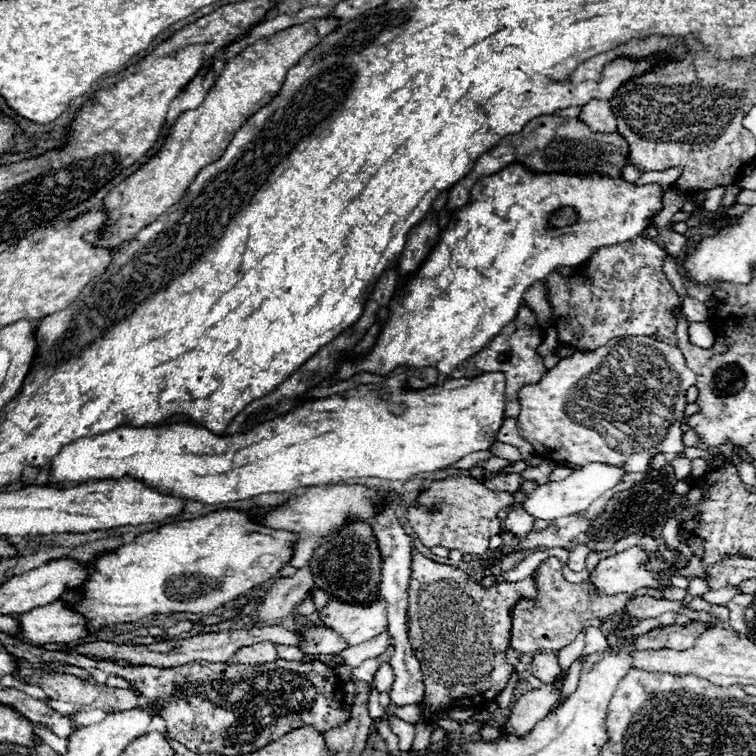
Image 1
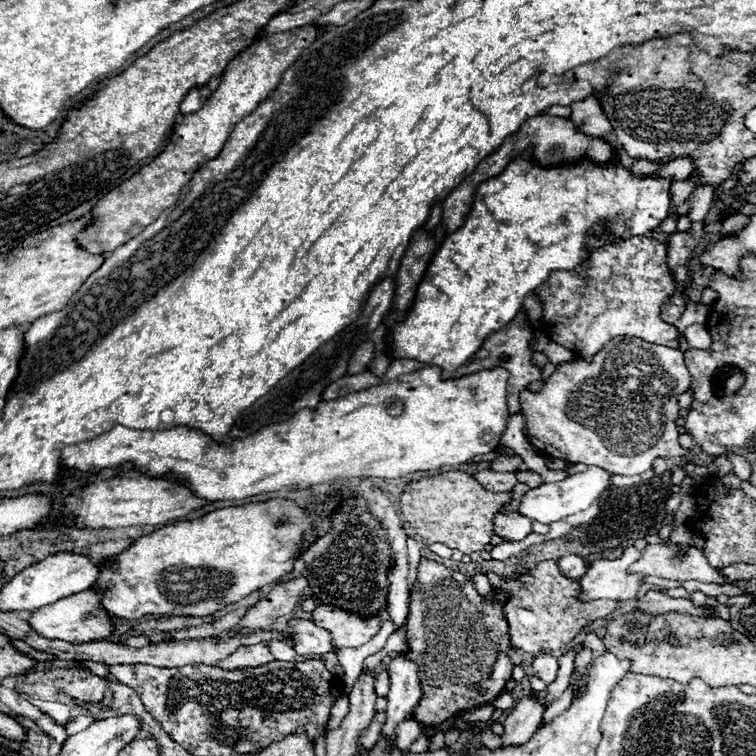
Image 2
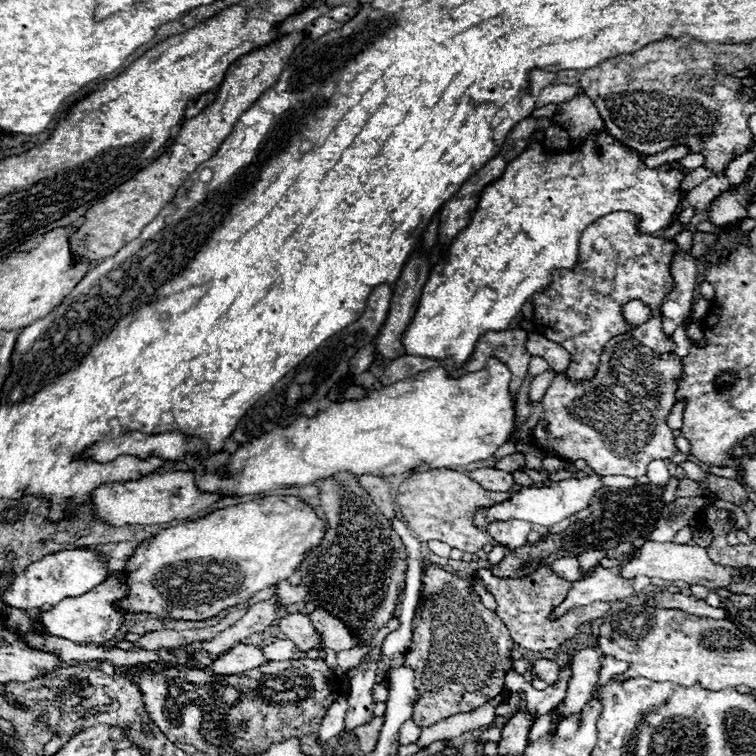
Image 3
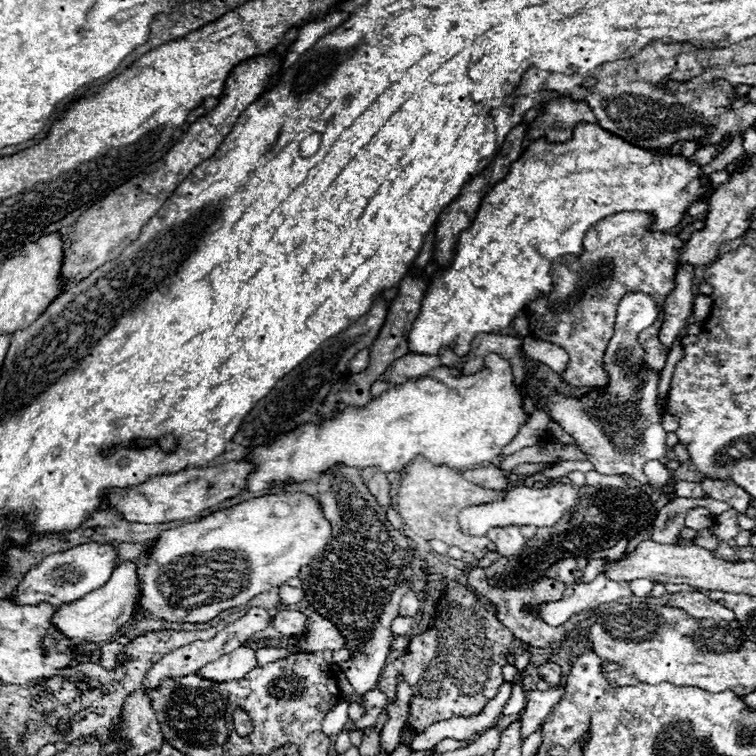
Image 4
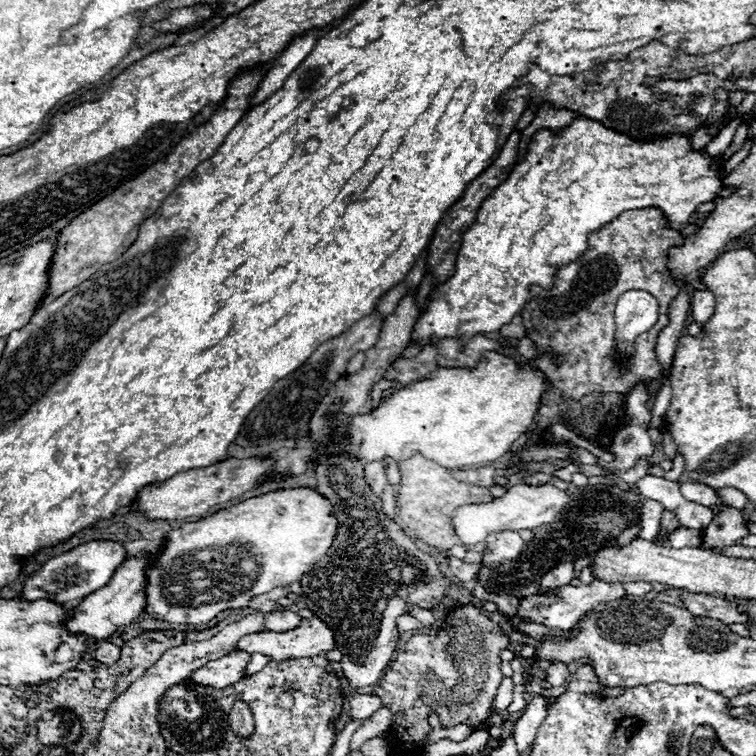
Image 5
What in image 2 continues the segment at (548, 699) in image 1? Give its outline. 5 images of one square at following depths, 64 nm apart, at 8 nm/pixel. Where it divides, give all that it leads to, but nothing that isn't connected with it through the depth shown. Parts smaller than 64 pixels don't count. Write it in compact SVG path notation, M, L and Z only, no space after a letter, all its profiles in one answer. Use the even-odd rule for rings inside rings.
M526 696L522 700L516 702L516 706L512 708L512 712L508 714L508 718L504 720L504 734L502 734L502 744L510 746L510 744L526 744L532 734L536 732L538 724L542 722L542 714L544 714L546 706L542 706L536 698Z

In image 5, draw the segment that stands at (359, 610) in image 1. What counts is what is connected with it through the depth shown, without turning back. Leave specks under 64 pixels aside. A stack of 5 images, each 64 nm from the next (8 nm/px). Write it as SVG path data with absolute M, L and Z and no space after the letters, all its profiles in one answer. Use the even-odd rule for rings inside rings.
M318 616L304 620L296 630L290 630L288 634L260 632L248 634L248 638L242 638L242 642L238 642L238 650L246 650L250 654L268 654L274 662L288 660L290 656L310 658L334 648L334 632Z

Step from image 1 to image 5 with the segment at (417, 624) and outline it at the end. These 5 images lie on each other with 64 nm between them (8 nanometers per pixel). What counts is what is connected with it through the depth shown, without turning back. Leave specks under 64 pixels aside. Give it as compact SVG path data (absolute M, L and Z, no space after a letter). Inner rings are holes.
M474 604L450 610L438 634L414 634L372 690L372 694L380 694L384 706L392 712L396 730L392 750L412 752L428 734L428 716L432 712L440 716L444 726L458 722L478 724L484 720L504 678L500 672L500 652L508 646L508 634Z

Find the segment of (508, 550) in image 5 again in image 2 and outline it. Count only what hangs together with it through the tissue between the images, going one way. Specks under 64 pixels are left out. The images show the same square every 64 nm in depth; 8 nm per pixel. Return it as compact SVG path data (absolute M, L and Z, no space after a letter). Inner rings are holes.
M518 482L516 490L512 490L512 502L508 506L502 508L502 512L498 512L494 516L494 532L498 536L502 536L508 542L518 542L524 540L530 532L532 532L532 520L518 514L516 508L520 504L520 498L530 490L528 484Z

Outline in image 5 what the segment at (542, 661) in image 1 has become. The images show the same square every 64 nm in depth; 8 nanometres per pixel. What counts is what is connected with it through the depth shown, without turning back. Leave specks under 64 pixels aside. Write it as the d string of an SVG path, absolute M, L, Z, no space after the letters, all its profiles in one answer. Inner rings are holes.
M556 662L556 664L550 664L546 668L546 682L550 682L552 686L564 686L568 680L568 668L562 664L562 662Z

